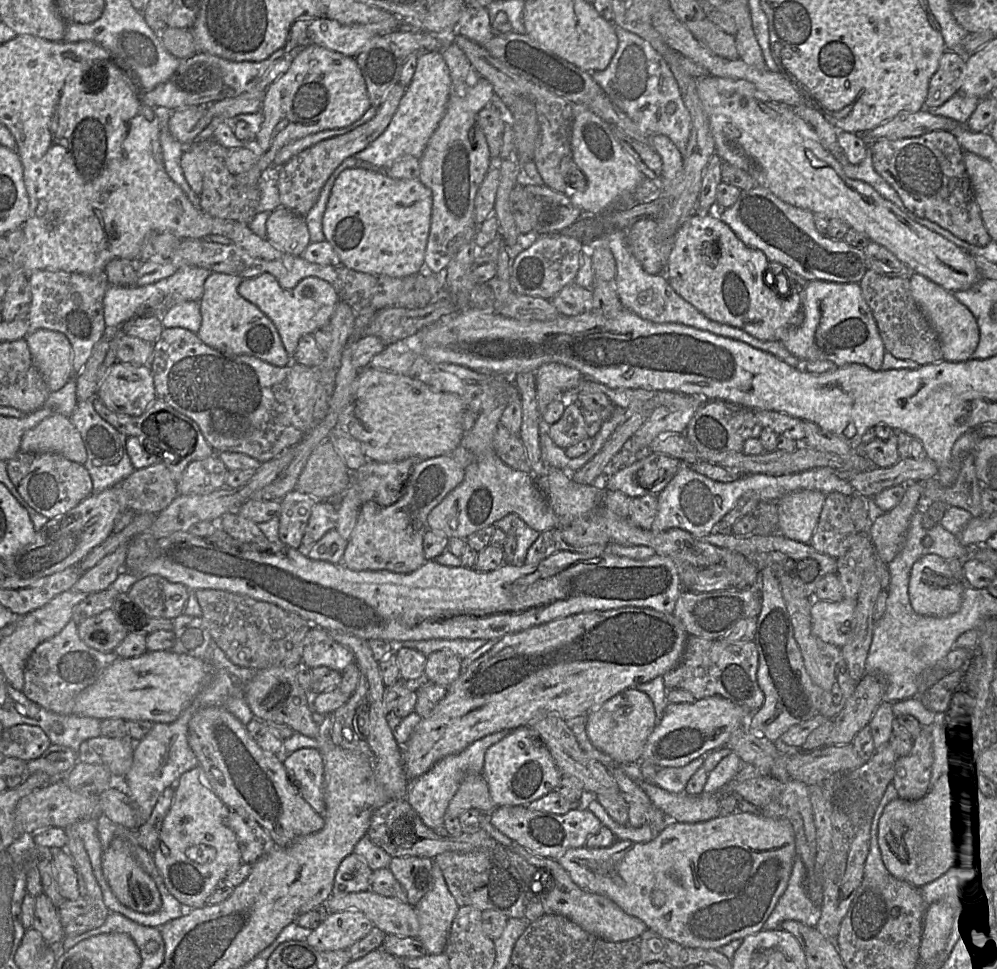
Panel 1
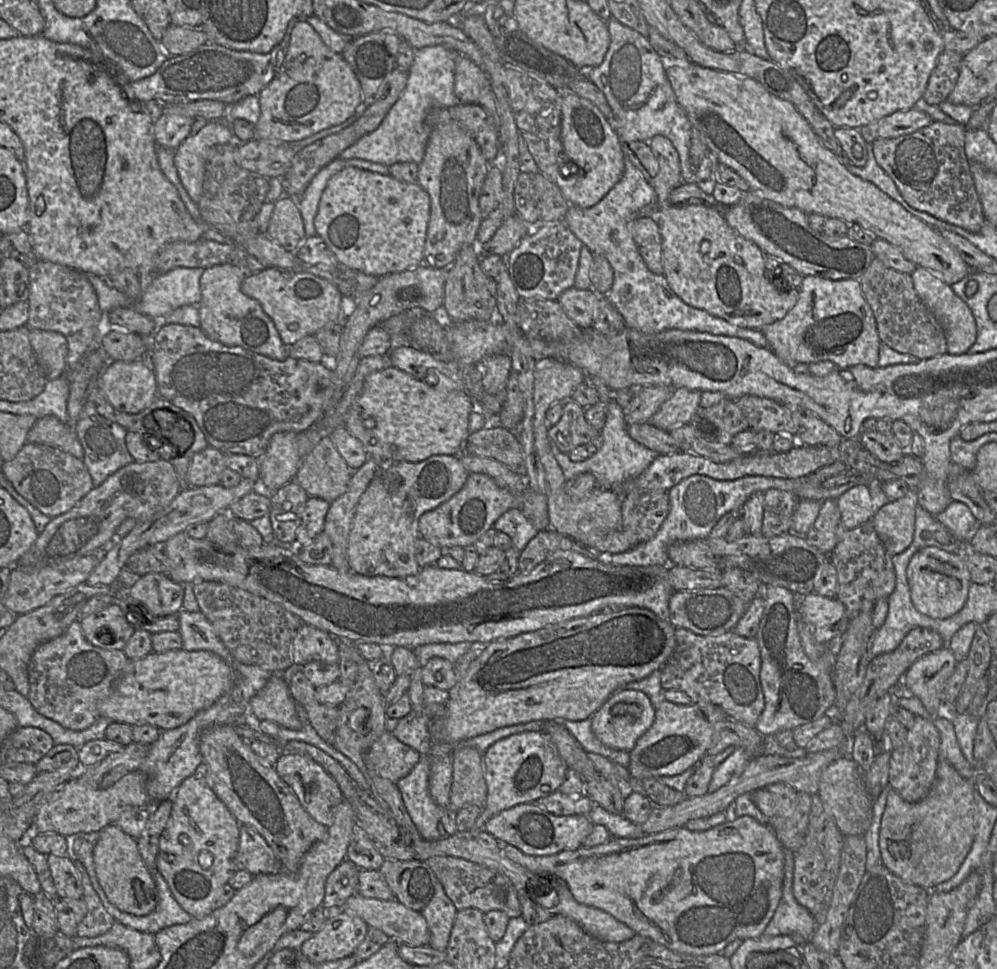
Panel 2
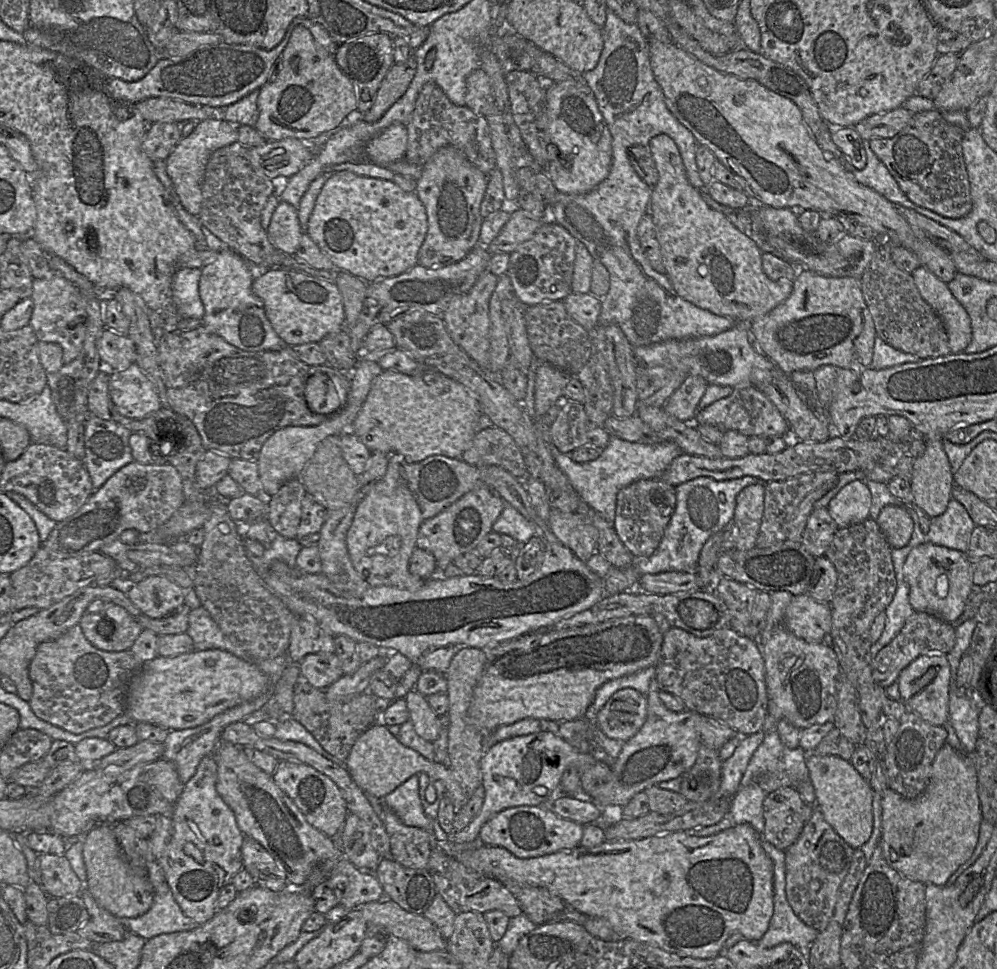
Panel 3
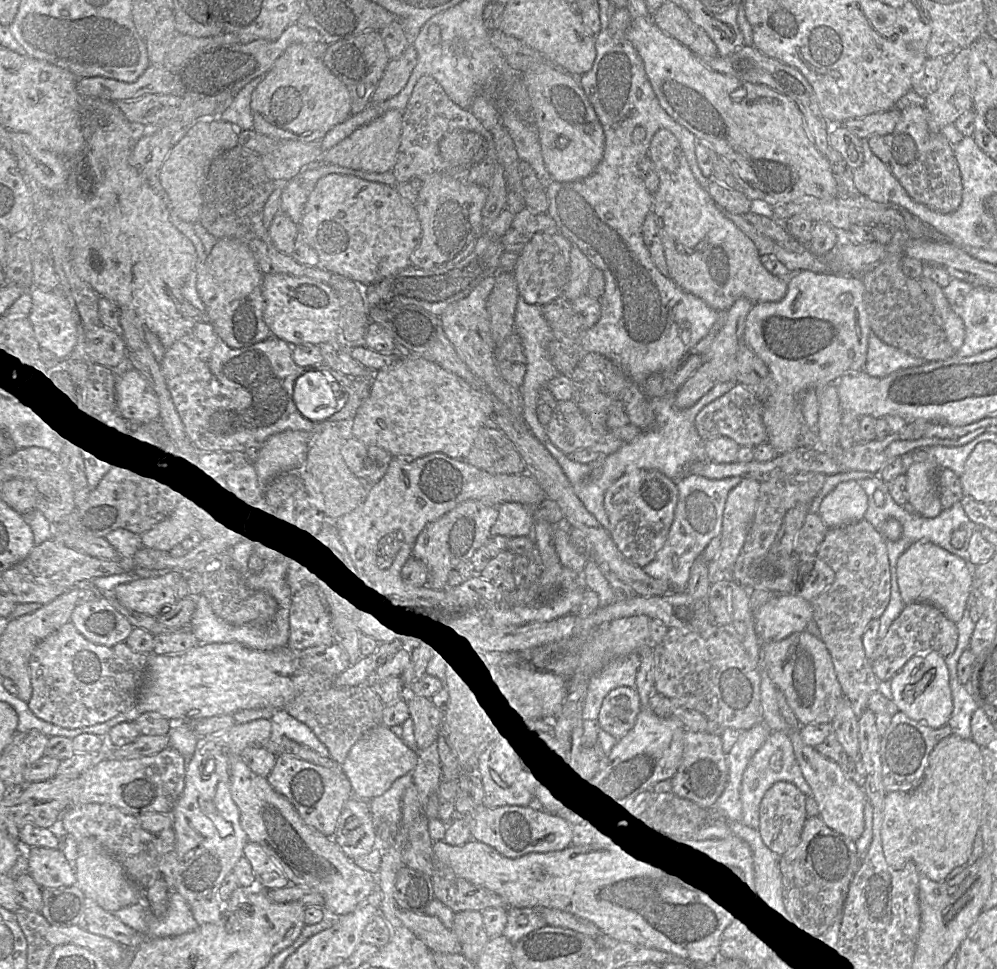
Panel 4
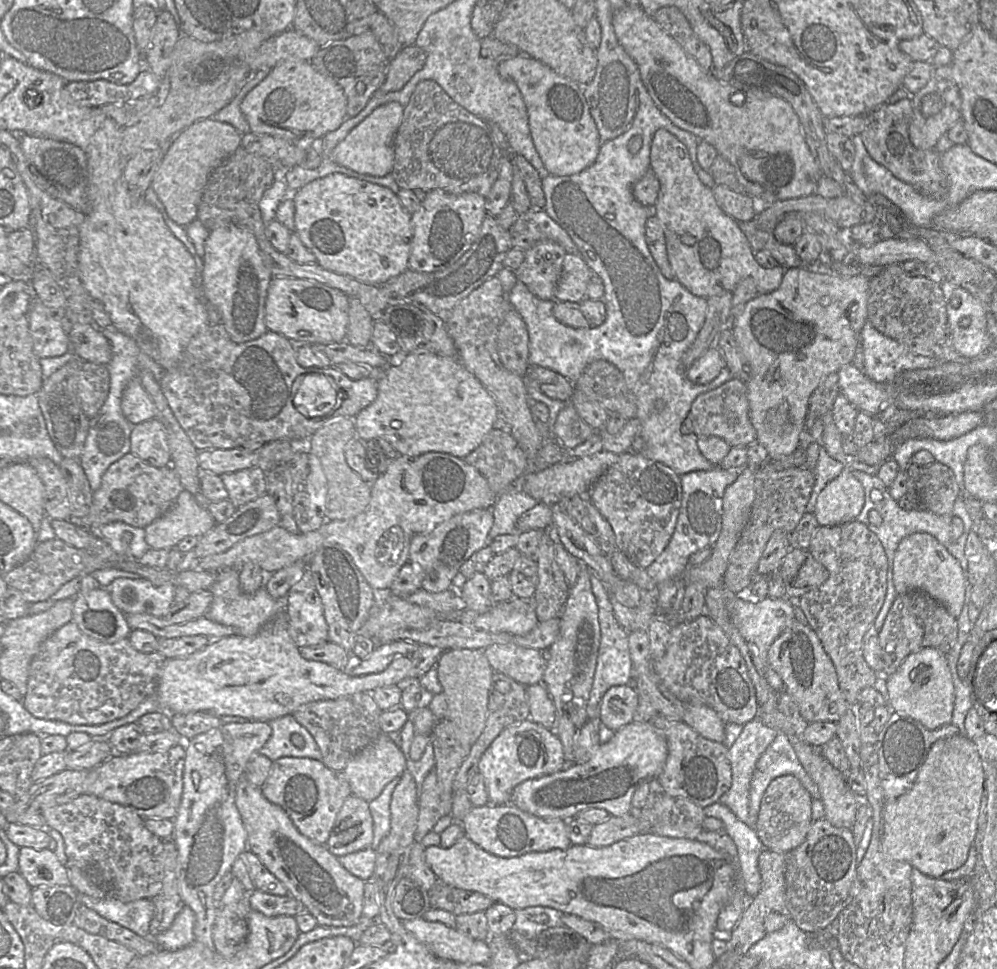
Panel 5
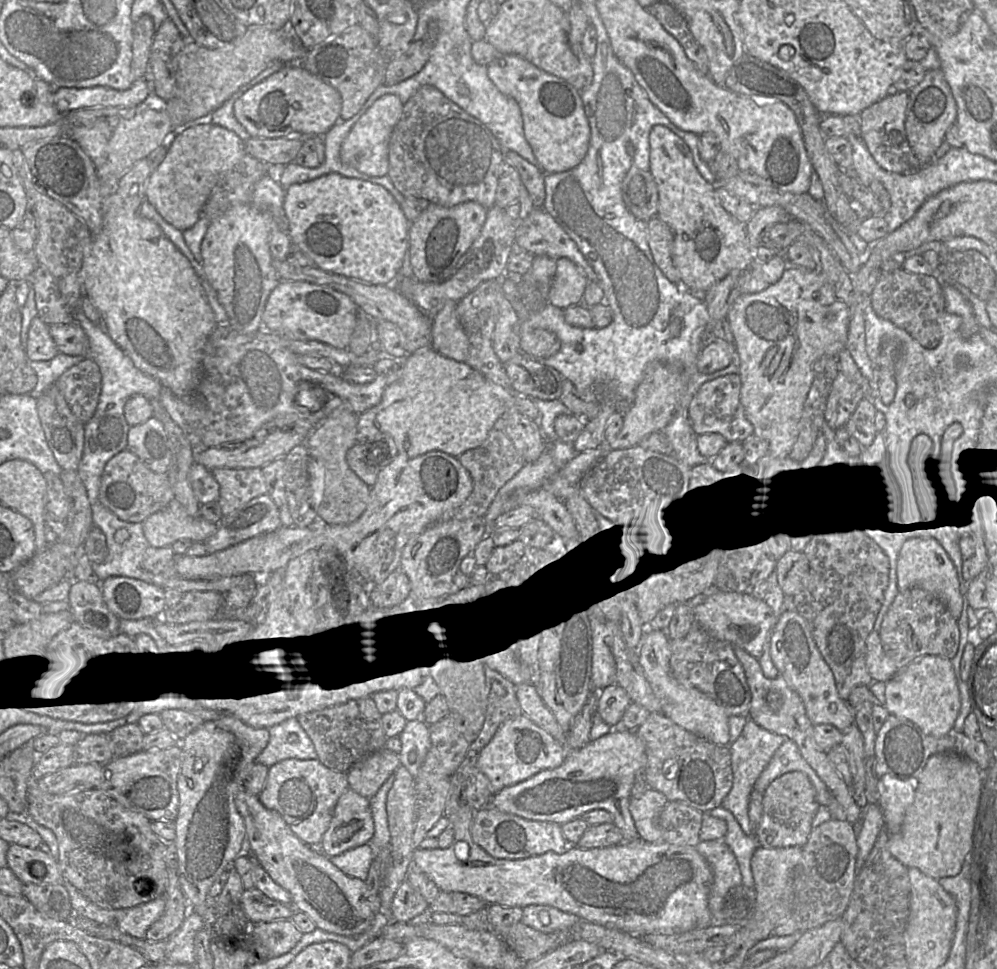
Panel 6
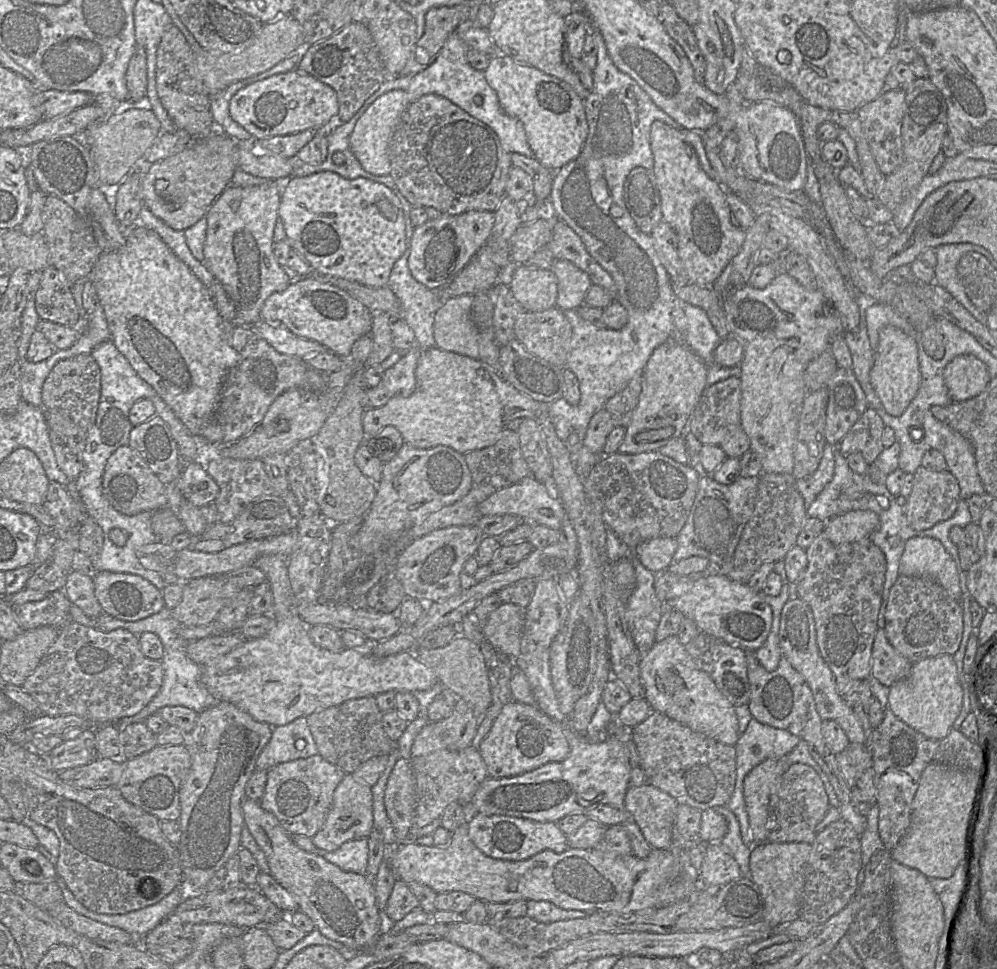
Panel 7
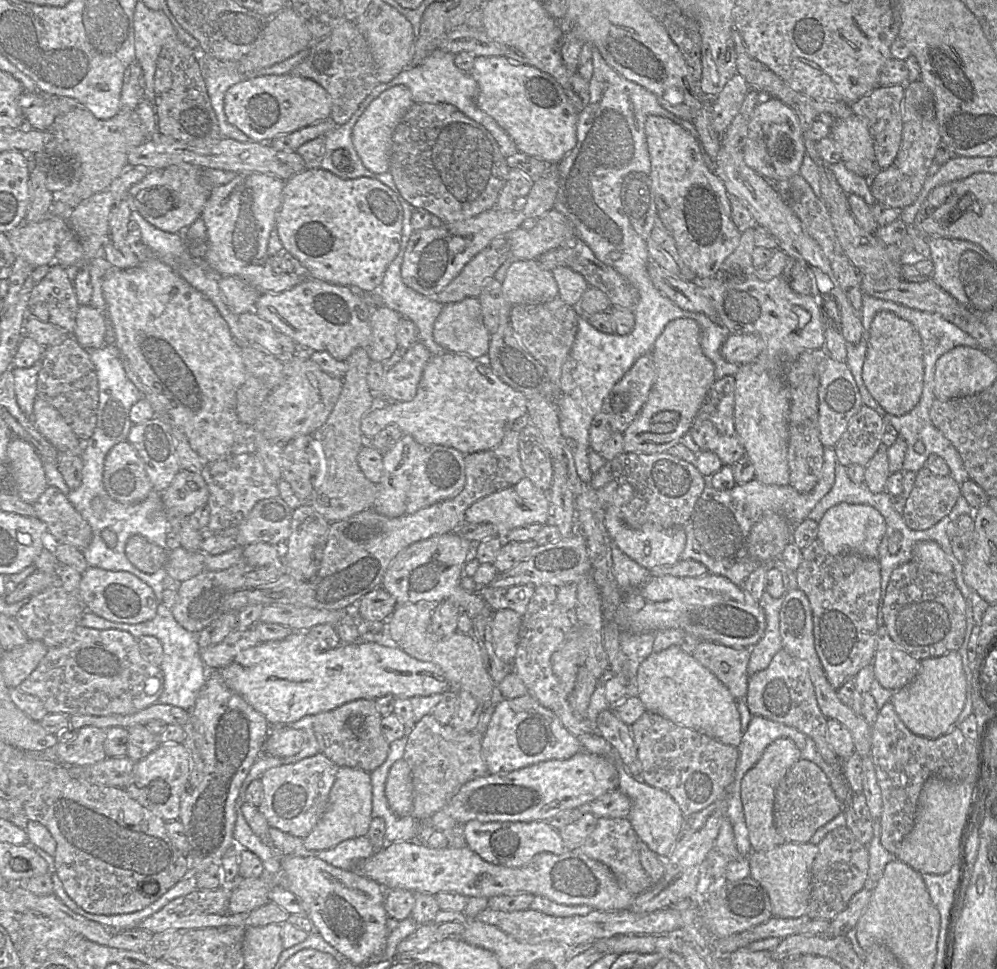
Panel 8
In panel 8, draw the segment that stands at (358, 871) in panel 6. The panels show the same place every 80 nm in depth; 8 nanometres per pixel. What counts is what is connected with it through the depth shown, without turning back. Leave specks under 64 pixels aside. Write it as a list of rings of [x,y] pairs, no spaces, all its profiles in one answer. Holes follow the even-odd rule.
[[[366,835],[342,841],[328,850],[318,851],[316,857],[336,868],[353,871],[358,862],[374,853],[375,849]]]

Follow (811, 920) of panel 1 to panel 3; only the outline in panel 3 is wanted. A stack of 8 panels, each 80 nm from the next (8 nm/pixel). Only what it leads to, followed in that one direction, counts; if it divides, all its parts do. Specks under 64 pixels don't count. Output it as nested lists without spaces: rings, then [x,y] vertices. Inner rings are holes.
[[[761,836],[761,846],[773,862],[774,909],[769,927],[756,942],[761,949],[788,942],[807,951],[819,931],[806,925],[796,916],[786,897],[785,851],[777,849]]]

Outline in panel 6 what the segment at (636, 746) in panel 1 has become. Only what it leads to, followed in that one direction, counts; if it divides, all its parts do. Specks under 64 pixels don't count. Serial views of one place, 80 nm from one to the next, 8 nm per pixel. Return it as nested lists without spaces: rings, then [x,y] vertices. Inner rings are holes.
[[[617,683],[604,688],[598,701],[598,712],[609,725],[621,728],[621,719],[626,708],[632,703],[626,690]]]

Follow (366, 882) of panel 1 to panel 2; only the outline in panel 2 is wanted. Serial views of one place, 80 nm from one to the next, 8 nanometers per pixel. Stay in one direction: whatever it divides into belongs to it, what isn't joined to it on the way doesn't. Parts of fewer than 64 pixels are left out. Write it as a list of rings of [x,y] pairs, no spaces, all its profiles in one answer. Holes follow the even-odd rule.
[[[343,860],[325,883],[323,908],[342,907],[347,898],[357,893],[360,870],[350,860]]]

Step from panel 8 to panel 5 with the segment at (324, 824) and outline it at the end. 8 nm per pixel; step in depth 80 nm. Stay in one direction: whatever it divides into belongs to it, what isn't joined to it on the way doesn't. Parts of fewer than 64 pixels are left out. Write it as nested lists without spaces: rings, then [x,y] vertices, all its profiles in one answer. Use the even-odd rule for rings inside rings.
[[[351,794],[337,814],[326,847],[340,857],[371,847],[373,819],[367,801]]]

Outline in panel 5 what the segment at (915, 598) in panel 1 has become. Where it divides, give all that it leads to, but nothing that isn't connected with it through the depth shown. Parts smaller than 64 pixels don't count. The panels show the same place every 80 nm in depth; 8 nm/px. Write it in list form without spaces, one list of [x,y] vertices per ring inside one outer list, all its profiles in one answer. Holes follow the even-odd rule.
[[[914,533],[901,540],[894,556],[893,581],[898,595],[920,590],[940,602],[955,618],[962,611],[968,579],[959,561],[928,533]]]

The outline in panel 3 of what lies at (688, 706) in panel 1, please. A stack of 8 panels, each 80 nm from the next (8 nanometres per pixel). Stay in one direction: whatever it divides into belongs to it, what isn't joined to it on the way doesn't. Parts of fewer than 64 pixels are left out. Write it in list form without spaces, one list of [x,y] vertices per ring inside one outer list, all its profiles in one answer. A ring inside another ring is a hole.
[[[656,678],[647,693],[647,717],[641,729],[624,742],[622,749],[610,767],[612,804],[624,806],[639,792],[662,781],[682,776],[695,763],[702,745],[699,734],[692,722],[694,711],[673,712],[667,709],[658,697]]]

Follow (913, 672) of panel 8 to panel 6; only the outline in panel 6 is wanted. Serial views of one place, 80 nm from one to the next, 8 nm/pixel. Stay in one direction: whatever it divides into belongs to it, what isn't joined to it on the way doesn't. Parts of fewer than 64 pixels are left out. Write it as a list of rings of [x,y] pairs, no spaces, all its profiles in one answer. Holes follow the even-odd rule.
[[[872,630],[866,639],[866,667],[872,679],[887,682],[899,670],[896,664],[884,653],[879,631]]]

